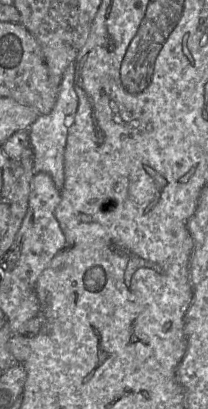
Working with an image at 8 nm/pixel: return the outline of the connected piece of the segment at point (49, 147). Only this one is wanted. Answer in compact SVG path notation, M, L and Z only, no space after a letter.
M65 70L52 111L46 115L39 115L28 129L30 146L34 153L34 174L38 172L49 174L59 191L64 186L64 152L69 123L78 108L78 97L74 89L74 73L75 70Z

